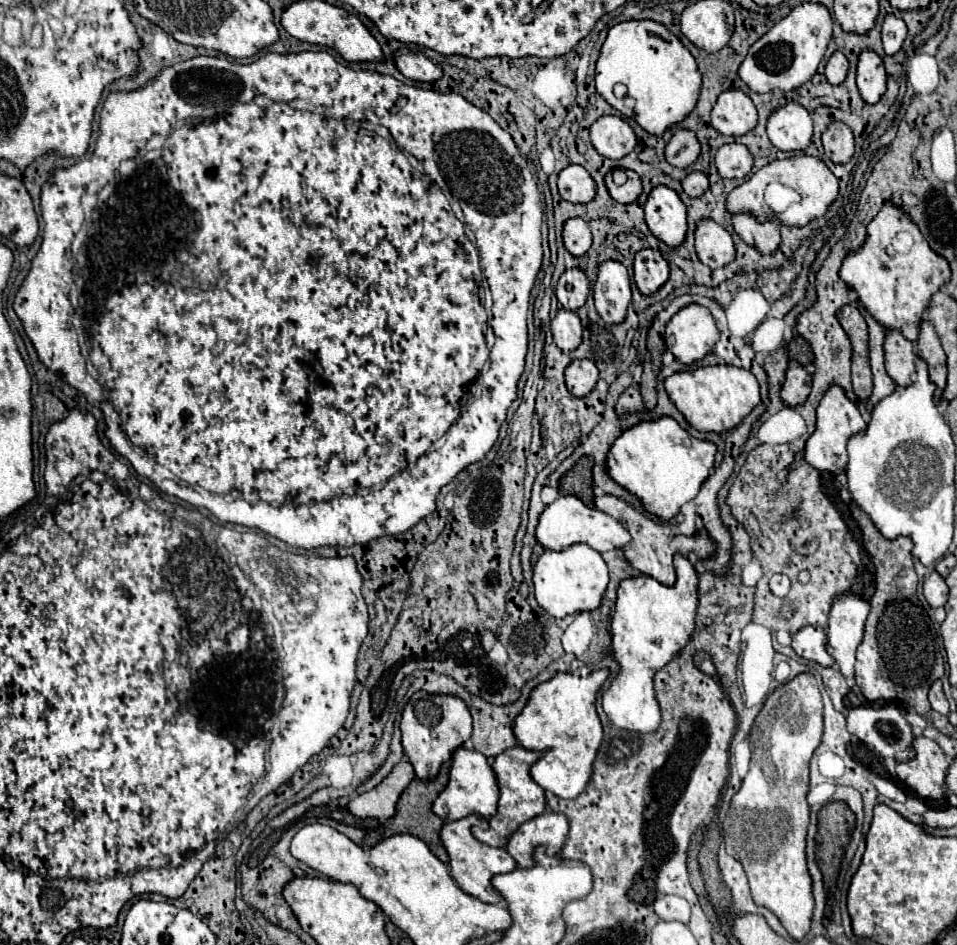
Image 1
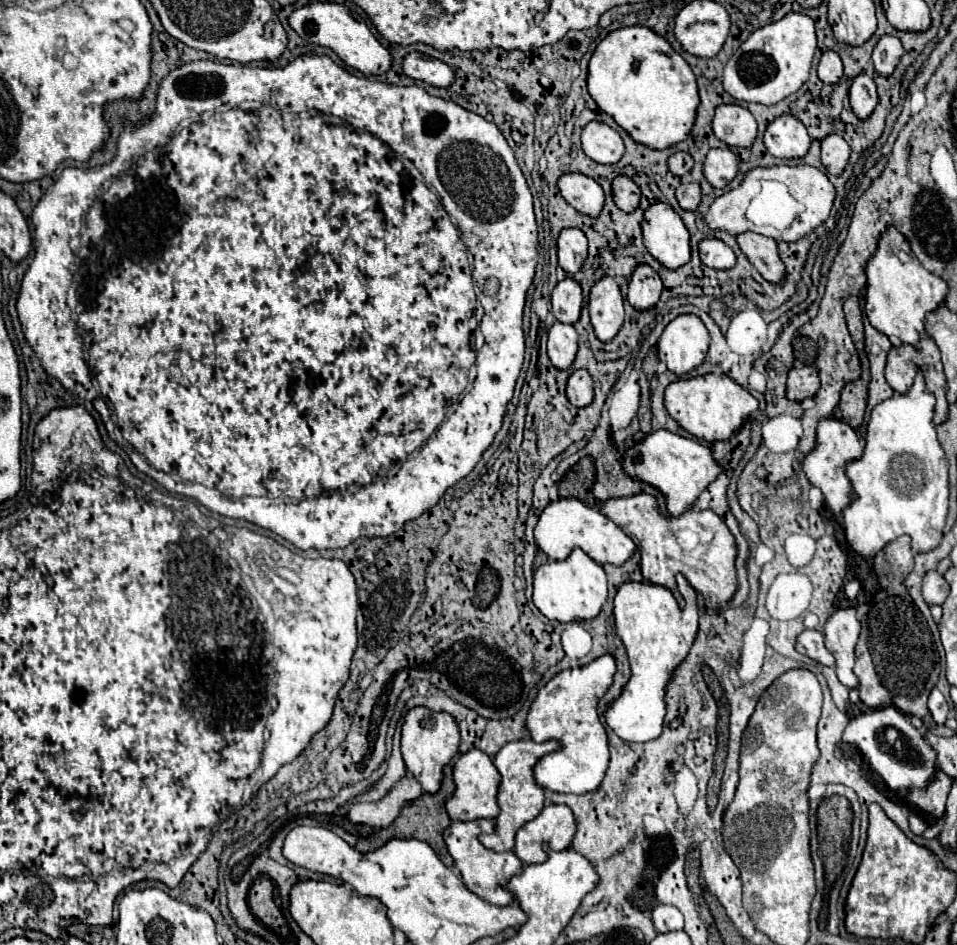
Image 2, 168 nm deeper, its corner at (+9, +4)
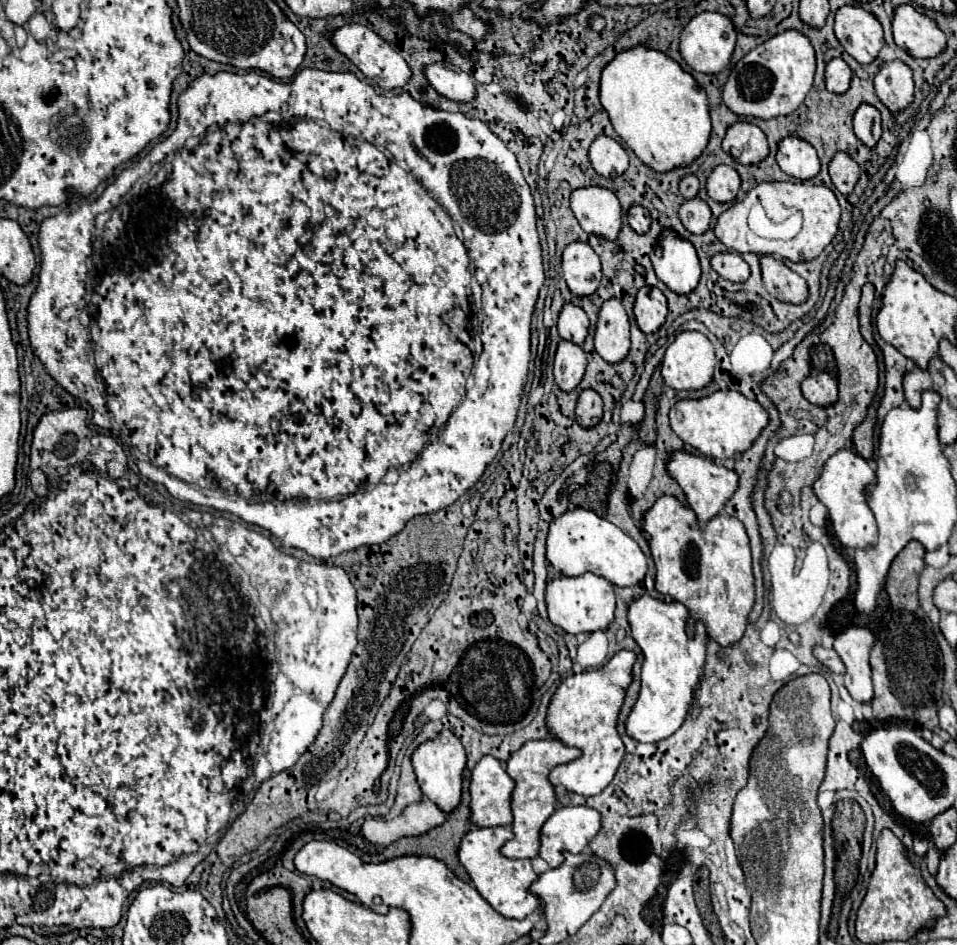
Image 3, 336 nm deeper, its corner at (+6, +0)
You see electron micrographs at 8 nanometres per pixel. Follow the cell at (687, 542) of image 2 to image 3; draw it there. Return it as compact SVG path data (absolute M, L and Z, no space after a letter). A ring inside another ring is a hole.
M661 496L655 504L643 514L643 530L651 536L649 548L657 568L655 574L655 588L661 594L671 596L673 600L687 606L687 610L705 624L707 634L711 640L719 642L721 646L729 646L737 642L747 626L747 614L755 602L755 588L753 588L753 572L751 572L751 548L749 538L745 534L743 524L727 514L717 514L705 526L695 524L695 514L683 506L673 496Z

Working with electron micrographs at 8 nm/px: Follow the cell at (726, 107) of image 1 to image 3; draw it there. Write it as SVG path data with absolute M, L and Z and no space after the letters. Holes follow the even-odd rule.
M751 122L731 124L723 138L723 150L741 164L761 162L769 154L769 146L763 130Z

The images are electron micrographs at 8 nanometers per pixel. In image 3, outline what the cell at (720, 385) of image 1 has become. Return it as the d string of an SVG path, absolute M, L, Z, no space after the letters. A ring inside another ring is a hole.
M717 390L699 400L679 400L671 408L669 418L673 432L685 444L691 444L709 458L733 458L735 454L745 452L769 422L769 414L757 400L749 400L735 390Z

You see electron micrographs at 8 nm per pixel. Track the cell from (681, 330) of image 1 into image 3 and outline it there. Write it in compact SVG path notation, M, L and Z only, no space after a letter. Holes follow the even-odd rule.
M695 330L677 334L663 356L661 374L667 386L677 390L699 390L713 378L715 352L709 338Z

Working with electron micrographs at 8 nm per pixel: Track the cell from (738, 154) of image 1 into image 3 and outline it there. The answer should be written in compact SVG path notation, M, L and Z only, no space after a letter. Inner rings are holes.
M719 164L707 178L707 194L715 202L731 202L741 188L741 178L733 166Z

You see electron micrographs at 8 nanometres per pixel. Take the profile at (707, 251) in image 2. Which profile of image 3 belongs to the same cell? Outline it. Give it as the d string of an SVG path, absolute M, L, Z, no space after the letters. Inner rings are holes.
M721 252L711 258L713 270L731 282L745 282L749 278L749 266L737 252Z

